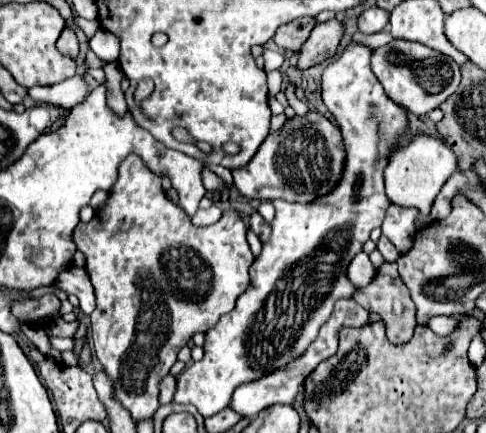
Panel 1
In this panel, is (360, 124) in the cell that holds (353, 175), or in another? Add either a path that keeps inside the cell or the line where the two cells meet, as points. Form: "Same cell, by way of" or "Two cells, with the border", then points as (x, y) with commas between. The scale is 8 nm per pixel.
Same cell, by way of (353, 151)

